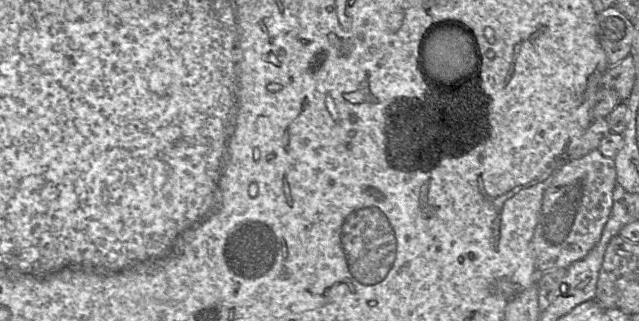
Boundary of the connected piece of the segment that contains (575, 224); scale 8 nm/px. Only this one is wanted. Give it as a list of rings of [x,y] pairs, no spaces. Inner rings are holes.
[[[598,149],[591,150],[579,159],[568,160],[560,168],[544,192],[538,223],[530,242],[530,249],[539,273],[566,268],[573,262],[583,259],[597,244],[611,212],[616,183],[614,160],[603,156]]]

